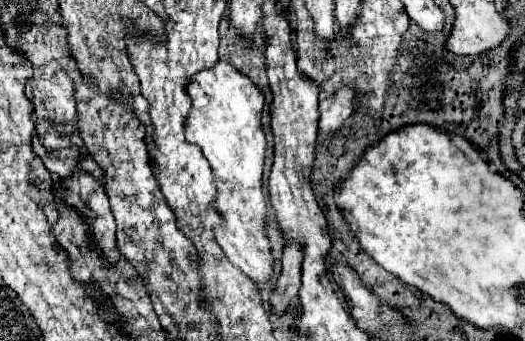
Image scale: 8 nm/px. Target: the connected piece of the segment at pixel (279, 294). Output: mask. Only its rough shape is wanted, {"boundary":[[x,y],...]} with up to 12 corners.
{"boundary":[[285,245],[283,269],[269,297],[283,315],[301,287],[303,249]]}

